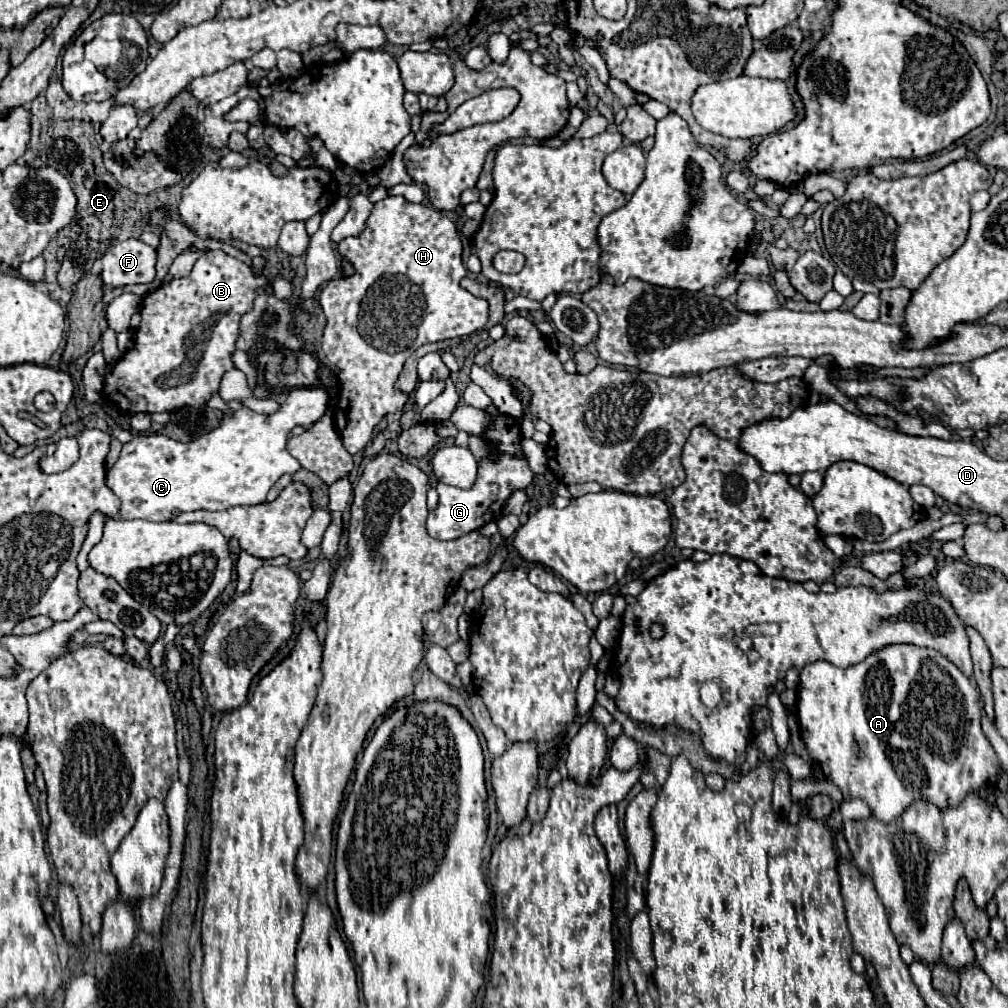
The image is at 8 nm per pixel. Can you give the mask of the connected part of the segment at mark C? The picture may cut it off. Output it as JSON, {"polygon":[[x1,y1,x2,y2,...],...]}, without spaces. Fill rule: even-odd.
{"polygon":[[295,387,289,391,281,409,273,415,259,415,247,407,235,411,231,417,223,417,221,427,195,439,191,443,179,443,165,435,137,435,123,445,117,463,109,469,109,489,119,497,119,515,123,519,147,519,147,521,173,521,185,511,225,511,237,505,263,503,271,485,283,473,295,473,301,469,299,461,289,455,285,443,295,425,311,425,327,411,329,393,323,387]]}

